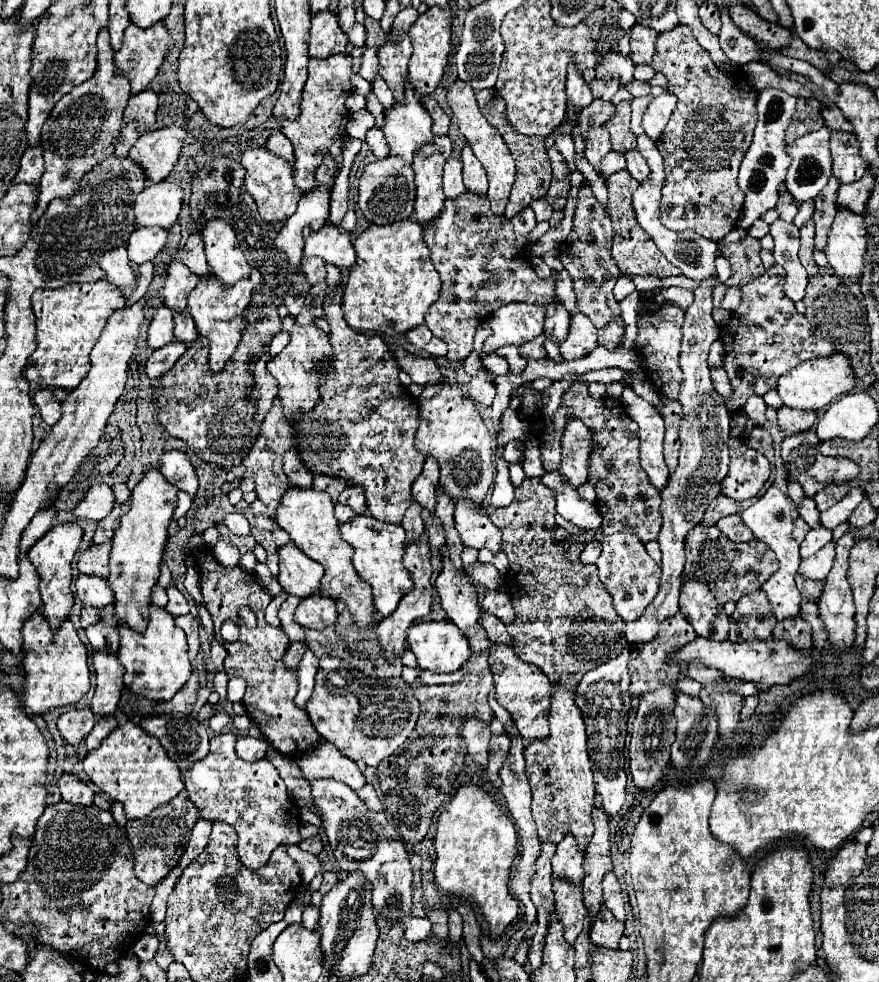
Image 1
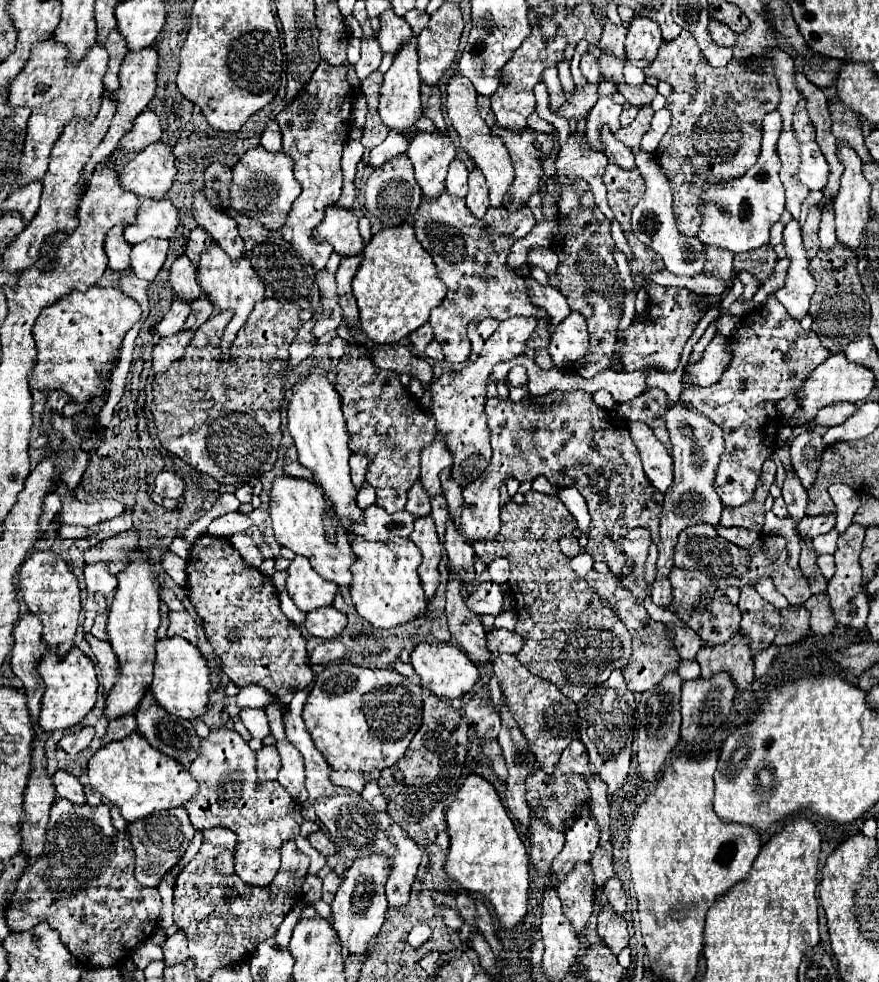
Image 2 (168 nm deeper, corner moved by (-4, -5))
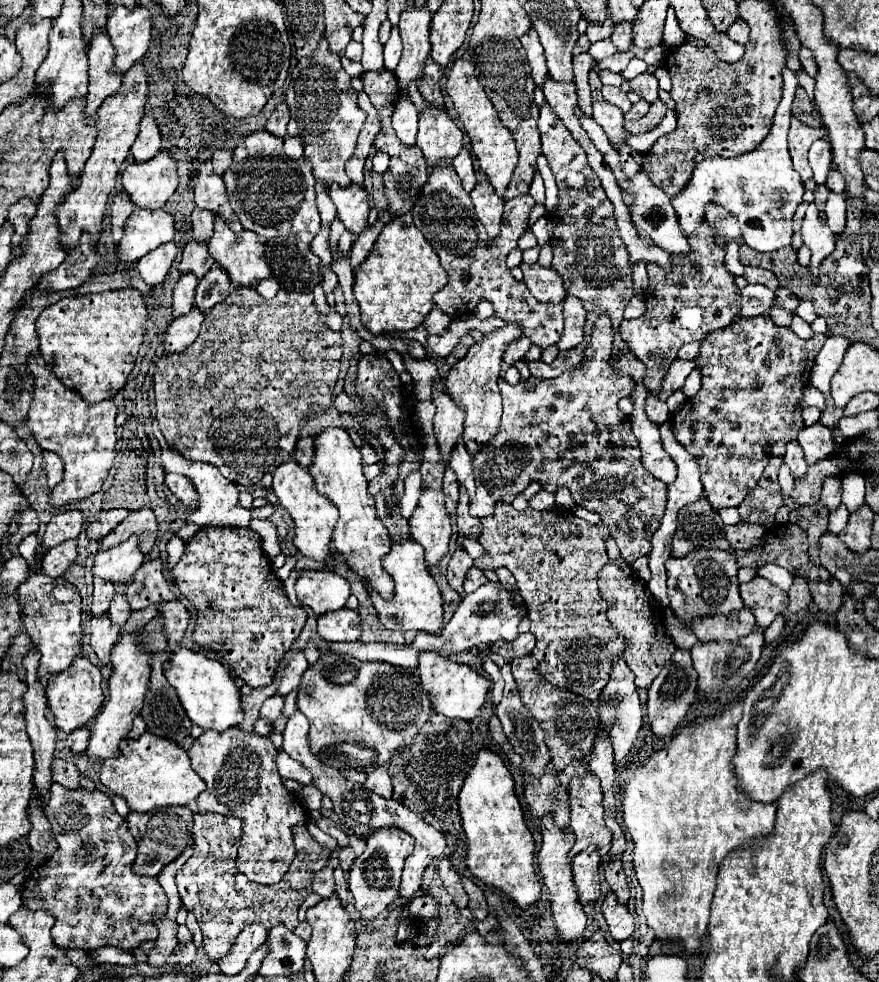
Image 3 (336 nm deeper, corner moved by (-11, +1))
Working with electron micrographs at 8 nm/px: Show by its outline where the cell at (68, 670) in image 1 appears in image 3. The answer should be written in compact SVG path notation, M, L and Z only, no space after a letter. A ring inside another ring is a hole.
M78 656L72 666L56 676L50 676L48 688L46 688L46 698L48 698L48 708L54 714L54 722L60 730L66 734L82 728L88 724L90 718L94 718L104 702L104 692L102 692L102 674L100 670L84 656Z

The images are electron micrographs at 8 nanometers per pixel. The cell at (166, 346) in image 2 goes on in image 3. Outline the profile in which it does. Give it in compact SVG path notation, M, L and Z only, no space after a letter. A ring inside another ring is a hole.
M192 308L188 314L178 316L166 332L166 350L168 352L184 352L200 332L202 324L202 312L198 308Z

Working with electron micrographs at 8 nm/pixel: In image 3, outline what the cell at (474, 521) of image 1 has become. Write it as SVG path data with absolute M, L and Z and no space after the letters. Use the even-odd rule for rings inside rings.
M602 314L594 322L590 342L584 350L582 366L566 370L552 380L530 376L516 386L510 386L504 378L498 380L504 400L504 414L500 420L500 430L496 432L496 436L492 436L492 440L488 440L486 448L476 452L472 462L476 476L476 496L470 502L472 516L492 516L494 504L502 496L510 494L510 490L522 492L530 482L542 484L542 490L550 494L554 494L558 488L568 488L578 506L584 506L586 510L598 514L610 528L614 540L618 542L620 554L628 564L634 564L640 556L646 556L650 552L650 536L652 532L656 532L666 508L666 484L644 472L644 466L640 462L640 448L628 424L628 416L618 408L618 400L630 396L634 380L628 374L614 370L610 358L612 342L614 336L610 316Z

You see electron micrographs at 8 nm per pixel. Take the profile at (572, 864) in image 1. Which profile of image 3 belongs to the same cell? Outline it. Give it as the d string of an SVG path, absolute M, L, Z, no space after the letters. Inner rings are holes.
M588 772L584 776L572 778L568 784L568 794L570 794L570 828L576 834L570 858L574 858L580 850L588 846L596 848L610 846L612 834L604 822L602 790L598 776Z

